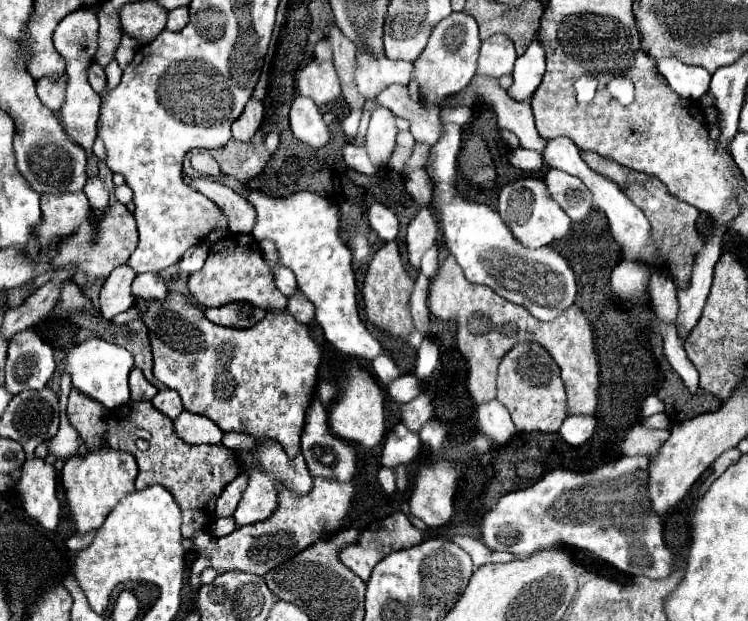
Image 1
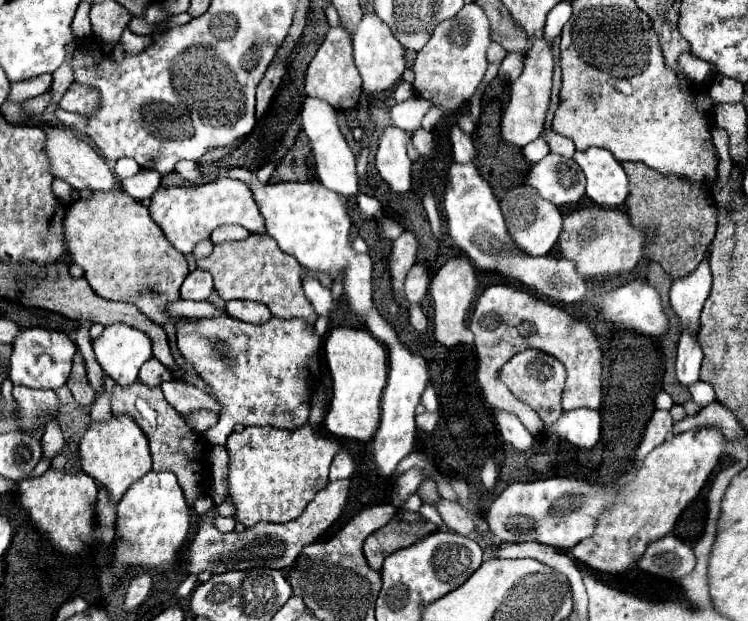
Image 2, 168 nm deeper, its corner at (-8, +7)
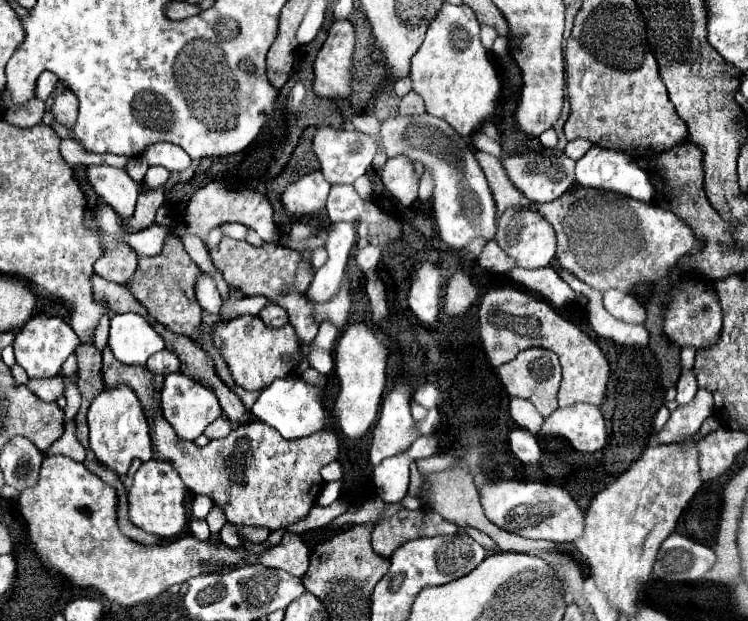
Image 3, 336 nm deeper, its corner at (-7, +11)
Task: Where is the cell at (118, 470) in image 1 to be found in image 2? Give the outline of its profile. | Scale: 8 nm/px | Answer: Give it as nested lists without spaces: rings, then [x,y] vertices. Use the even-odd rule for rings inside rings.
[[[111,416],[103,422],[91,422],[83,436],[83,444],[79,444],[81,454],[81,468],[85,474],[89,474],[97,484],[107,488],[113,496],[113,500],[121,500],[121,496],[127,492],[127,488],[137,482],[143,474],[151,470],[151,454],[149,454],[149,442],[143,430],[137,426],[133,416]]]

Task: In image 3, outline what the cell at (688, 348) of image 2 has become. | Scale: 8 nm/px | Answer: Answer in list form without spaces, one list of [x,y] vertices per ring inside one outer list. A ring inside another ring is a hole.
[[[682,370],[680,374],[680,380],[676,384],[676,402],[682,406],[682,404],[688,404],[694,394],[698,390],[698,384],[696,384],[696,376],[694,376],[694,370]]]

